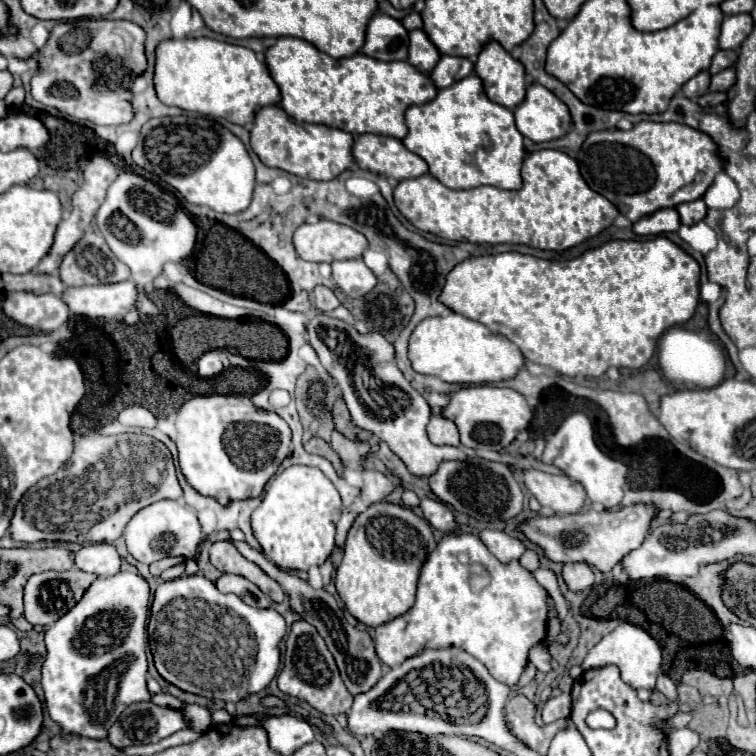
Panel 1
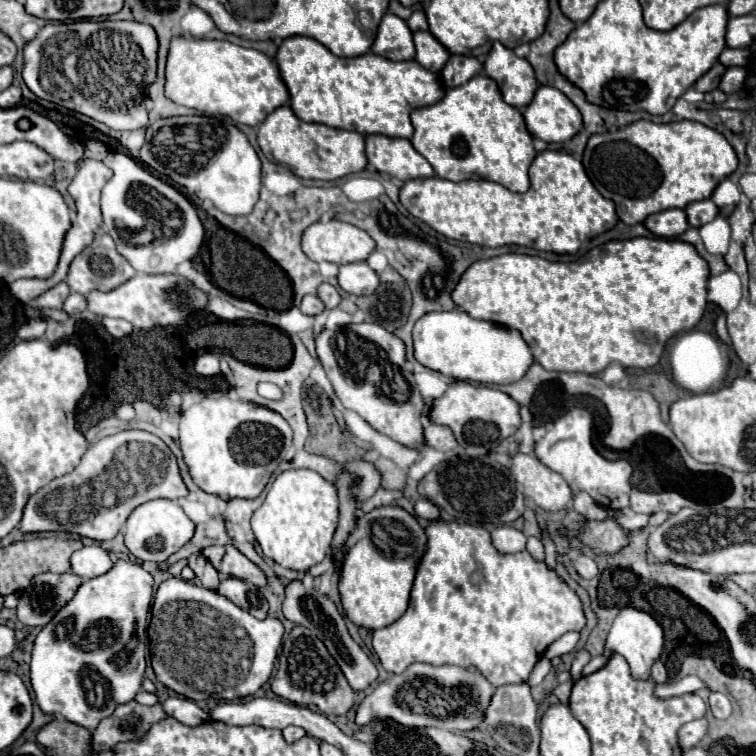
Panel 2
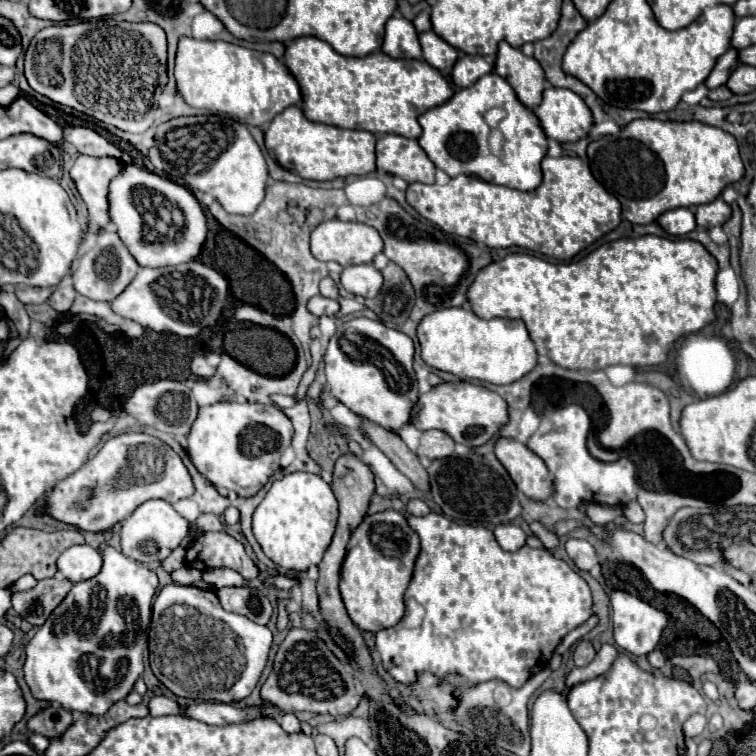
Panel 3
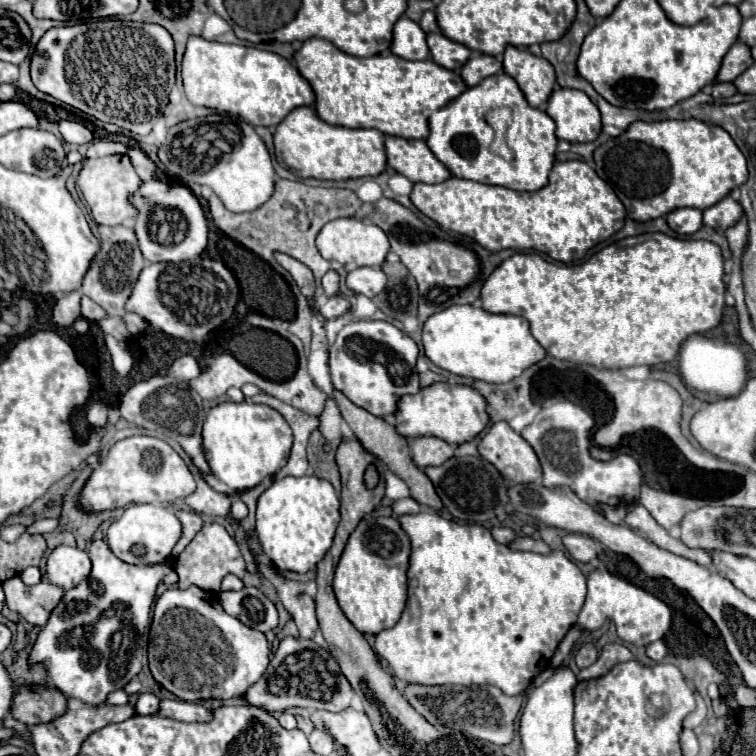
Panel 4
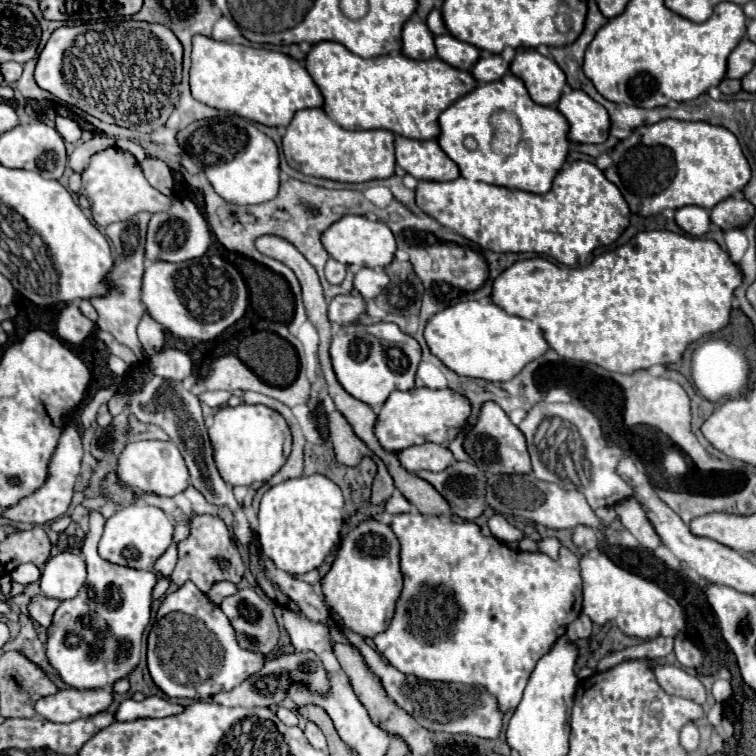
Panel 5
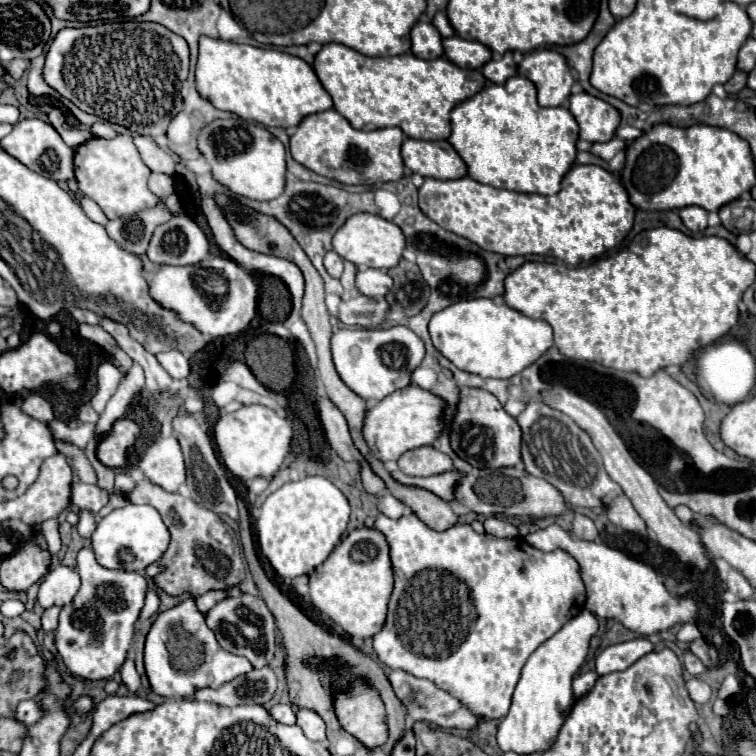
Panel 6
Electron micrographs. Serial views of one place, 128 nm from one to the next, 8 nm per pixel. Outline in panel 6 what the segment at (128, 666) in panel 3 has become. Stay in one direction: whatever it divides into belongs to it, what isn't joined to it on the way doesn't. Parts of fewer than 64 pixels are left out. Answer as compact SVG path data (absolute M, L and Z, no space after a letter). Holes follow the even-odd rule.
M74 482L70 500L78 508L88 508L88 510L98 514L98 510L108 502L108 496L110 494L100 486L88 486L88 484L82 484L82 482ZM82 548L78 552L76 570L82 584L74 600L60 612L56 648L74 676L86 680L108 680L126 660L126 652L134 636L134 624L144 606L148 582L142 574L100 566L92 548Z

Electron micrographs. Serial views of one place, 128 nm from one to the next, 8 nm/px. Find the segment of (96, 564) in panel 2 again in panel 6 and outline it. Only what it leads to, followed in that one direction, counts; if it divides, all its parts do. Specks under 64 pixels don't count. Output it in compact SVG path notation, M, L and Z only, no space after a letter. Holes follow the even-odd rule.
M54 566L50 572L44 576L40 590L38 590L38 604L42 608L50 606L66 606L72 602L74 594L80 588L80 576L76 570L68 566Z

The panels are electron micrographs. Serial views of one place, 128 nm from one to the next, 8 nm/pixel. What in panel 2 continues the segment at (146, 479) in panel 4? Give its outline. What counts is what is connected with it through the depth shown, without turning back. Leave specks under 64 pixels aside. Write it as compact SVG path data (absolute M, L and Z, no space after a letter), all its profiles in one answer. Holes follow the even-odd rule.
M124 430L92 444L78 468L30 496L20 522L22 532L72 532L92 540L112 540L130 512L154 498L180 500L188 488L172 450L154 434Z

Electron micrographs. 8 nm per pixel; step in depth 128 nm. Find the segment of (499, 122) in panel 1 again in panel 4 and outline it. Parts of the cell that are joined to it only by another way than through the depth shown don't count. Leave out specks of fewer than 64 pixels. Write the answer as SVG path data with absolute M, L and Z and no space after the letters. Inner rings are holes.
M498 72L488 76L478 86L466 88L456 100L446 104L444 108L436 110L430 116L430 136L428 146L434 156L458 178L476 180L482 184L496 184L504 188L512 188L518 192L534 192L548 184L548 174L554 166L558 138L556 138L556 124L554 120L540 108L532 108L516 80L506 72ZM510 106L514 120L508 128L508 146L514 150L514 160L506 162L502 156L492 154L488 148L494 138L494 130L484 120L492 108Z

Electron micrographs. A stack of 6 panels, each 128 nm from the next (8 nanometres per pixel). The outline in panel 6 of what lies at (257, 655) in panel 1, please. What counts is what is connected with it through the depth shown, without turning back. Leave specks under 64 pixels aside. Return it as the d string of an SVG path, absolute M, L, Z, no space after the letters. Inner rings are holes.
M192 598L158 614L146 636L144 666L152 690L174 700L192 696L198 688L218 688L252 670L246 658L234 656L218 646L214 632L206 626L204 614L196 608Z

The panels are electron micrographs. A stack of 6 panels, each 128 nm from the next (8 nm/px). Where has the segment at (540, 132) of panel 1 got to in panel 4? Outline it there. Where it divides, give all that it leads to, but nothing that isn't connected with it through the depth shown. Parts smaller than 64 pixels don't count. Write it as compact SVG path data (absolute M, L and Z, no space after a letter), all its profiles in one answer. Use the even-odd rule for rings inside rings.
M554 90L546 112L556 122L556 136L560 140L594 142L602 130L600 110L580 90Z

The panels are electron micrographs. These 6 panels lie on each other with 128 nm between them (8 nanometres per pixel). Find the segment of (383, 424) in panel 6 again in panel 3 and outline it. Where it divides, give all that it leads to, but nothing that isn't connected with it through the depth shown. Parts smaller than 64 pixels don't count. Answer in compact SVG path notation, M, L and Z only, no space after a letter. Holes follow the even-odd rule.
M442 382L418 398L412 410L410 424L414 424L418 430L432 430L432 428L442 430L454 442L464 444L468 448L476 448L486 444L506 420L508 420L508 406L496 392L470 382L458 382L458 384Z

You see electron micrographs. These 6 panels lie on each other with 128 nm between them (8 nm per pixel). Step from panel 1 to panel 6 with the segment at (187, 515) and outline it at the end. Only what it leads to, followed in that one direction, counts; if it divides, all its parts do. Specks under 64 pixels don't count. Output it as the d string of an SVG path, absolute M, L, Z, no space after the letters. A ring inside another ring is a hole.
M128 502L124 508L112 510L98 522L98 528L94 530L90 542L100 566L128 570L128 572L144 572L148 564L160 560L160 556L166 552L170 542L170 532L164 526L156 508L136 506Z

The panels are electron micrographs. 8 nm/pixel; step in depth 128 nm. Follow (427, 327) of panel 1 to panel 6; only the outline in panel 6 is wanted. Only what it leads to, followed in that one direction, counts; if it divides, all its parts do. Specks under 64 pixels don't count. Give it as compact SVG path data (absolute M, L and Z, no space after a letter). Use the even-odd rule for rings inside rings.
M474 298L456 302L432 316L430 336L434 346L460 370L484 378L512 378L534 364L554 342L546 320L532 320L502 300Z

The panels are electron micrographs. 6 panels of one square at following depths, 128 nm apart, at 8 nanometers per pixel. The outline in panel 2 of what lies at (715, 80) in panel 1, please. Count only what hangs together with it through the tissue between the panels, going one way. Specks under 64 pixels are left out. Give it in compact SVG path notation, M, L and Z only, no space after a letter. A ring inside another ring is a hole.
M738 66L728 68L720 80L720 90L724 90L726 94L734 94L734 92L742 90L746 76L748 76L748 68L738 68Z

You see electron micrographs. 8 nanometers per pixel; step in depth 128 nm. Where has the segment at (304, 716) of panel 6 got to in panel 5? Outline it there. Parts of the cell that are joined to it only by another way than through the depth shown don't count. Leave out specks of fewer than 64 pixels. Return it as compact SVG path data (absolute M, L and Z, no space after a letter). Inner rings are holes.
M310 720L306 722L306 728L304 728L304 734L306 734L306 738L308 738L308 742L314 746L314 748L318 748L318 750L328 750L326 748L326 738L324 738L324 734L322 734L322 730L316 726L316 724L312 724Z

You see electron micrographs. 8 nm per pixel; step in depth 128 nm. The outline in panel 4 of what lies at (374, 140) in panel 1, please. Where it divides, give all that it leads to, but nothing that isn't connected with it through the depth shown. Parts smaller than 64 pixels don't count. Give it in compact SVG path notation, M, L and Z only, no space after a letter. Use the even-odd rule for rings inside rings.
M386 138L388 166L398 174L404 174L412 182L438 184L448 180L452 174L446 174L446 166L432 154L426 140L408 140L408 138Z

